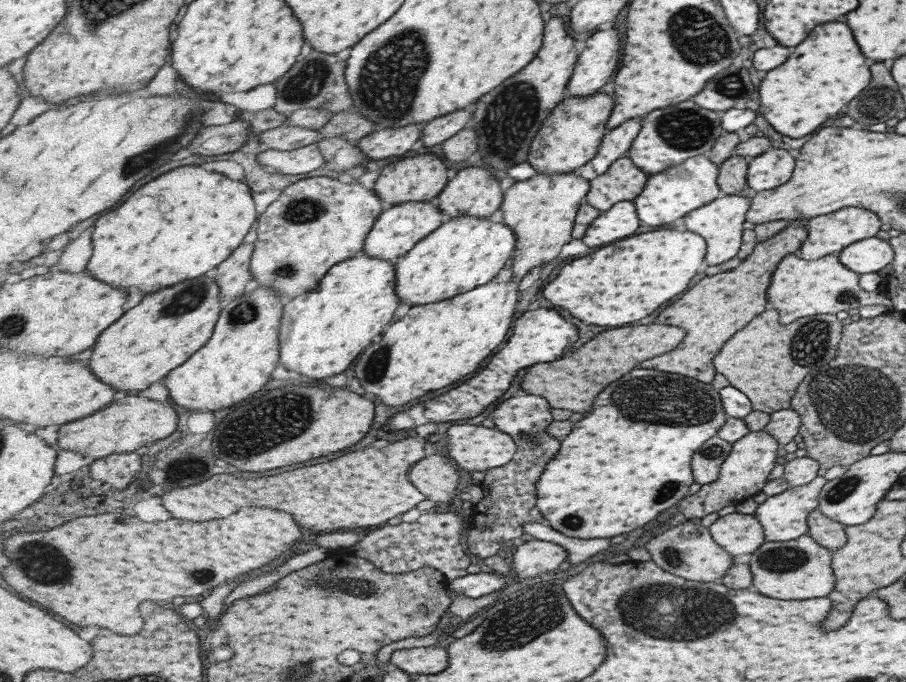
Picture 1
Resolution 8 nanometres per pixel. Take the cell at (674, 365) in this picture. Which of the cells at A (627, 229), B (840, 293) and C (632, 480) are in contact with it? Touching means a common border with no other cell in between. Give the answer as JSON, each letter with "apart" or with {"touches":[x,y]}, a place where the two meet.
{"A":"apart","B":{"touches":[783,257]},"C":{"touches":[676,373]}}

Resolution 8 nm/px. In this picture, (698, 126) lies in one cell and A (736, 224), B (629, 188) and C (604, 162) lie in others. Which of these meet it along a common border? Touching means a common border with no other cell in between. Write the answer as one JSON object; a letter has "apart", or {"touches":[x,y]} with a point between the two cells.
{"A":"apart","B":{"touches":[638,164]},"C":{"touches":[636,136]}}

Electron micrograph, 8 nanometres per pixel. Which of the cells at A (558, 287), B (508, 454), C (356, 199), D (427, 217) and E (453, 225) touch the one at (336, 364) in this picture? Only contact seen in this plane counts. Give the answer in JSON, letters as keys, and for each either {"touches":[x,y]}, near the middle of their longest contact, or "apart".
{"A":"apart","B":"apart","C":{"touches":[324,275]},"D":{"touches":[378,257]},"E":{"touches":[396,282]}}

